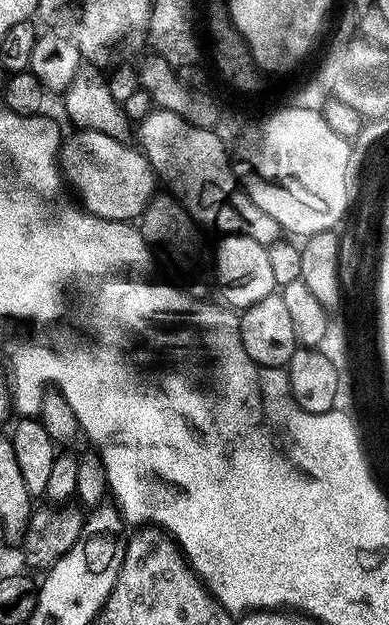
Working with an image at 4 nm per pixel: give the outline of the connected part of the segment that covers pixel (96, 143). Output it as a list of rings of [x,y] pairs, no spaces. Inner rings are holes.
[[[80,129],[72,133],[74,135],[70,139],[68,136],[61,144],[59,162],[61,174],[80,206],[107,221],[128,223],[140,220],[159,184],[145,152],[136,146],[128,147],[130,144],[124,139],[107,137],[107,133]]]

